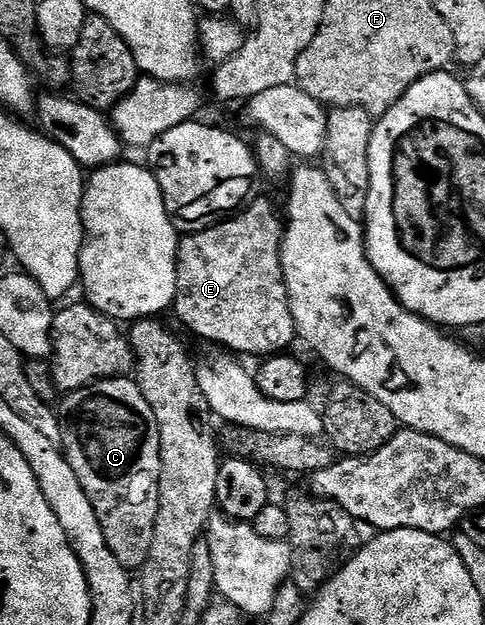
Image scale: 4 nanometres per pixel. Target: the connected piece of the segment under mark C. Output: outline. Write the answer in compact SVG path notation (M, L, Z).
M129 377L103 379L99 383L92 383L90 387L68 392L62 399L65 400L59 406L60 446L65 460L75 471L75 477L79 477L79 485L83 485L99 517L103 537L107 537L107 545L111 553L115 553L115 561L119 561L126 571L136 572L151 553L155 521L159 513L161 446L155 413L151 413L151 405L147 405L141 396L139 385Z

